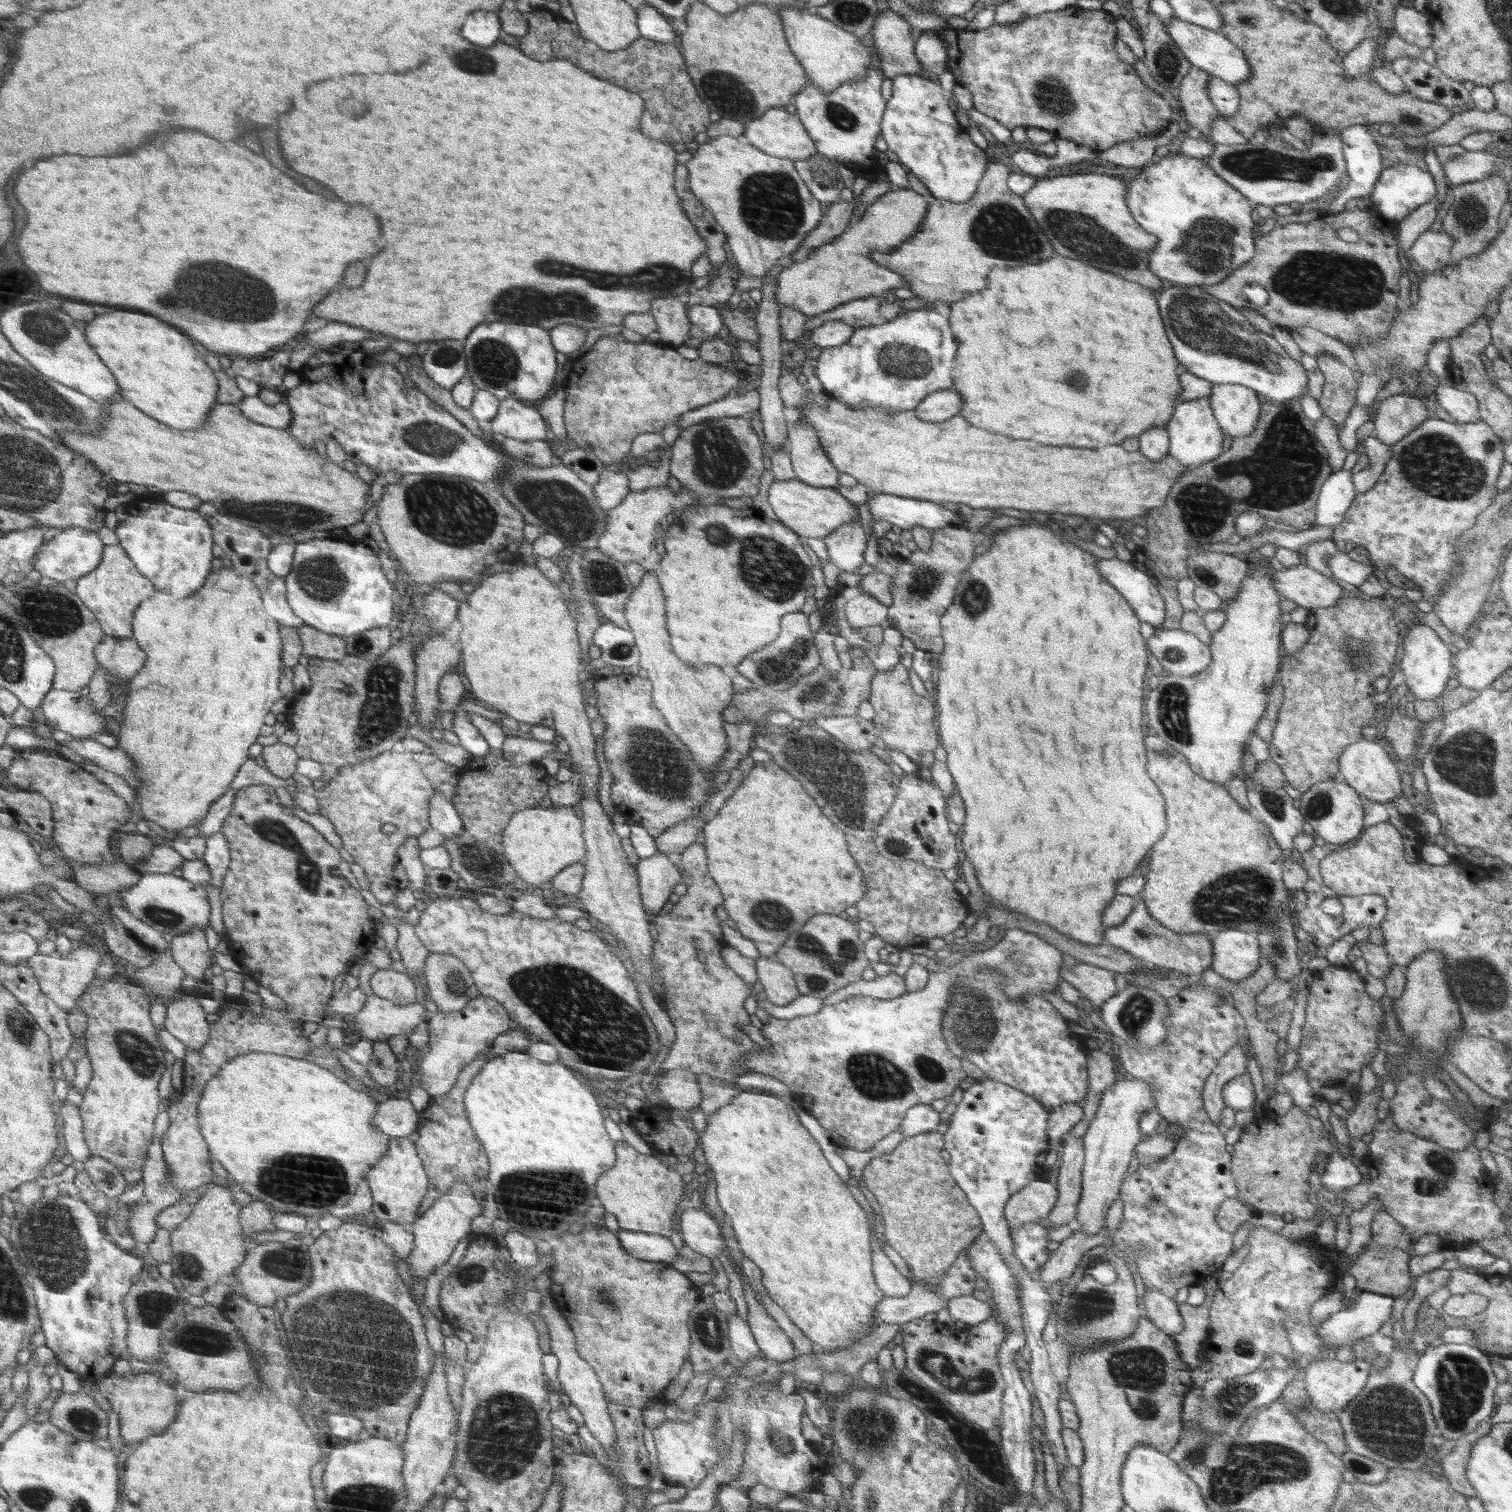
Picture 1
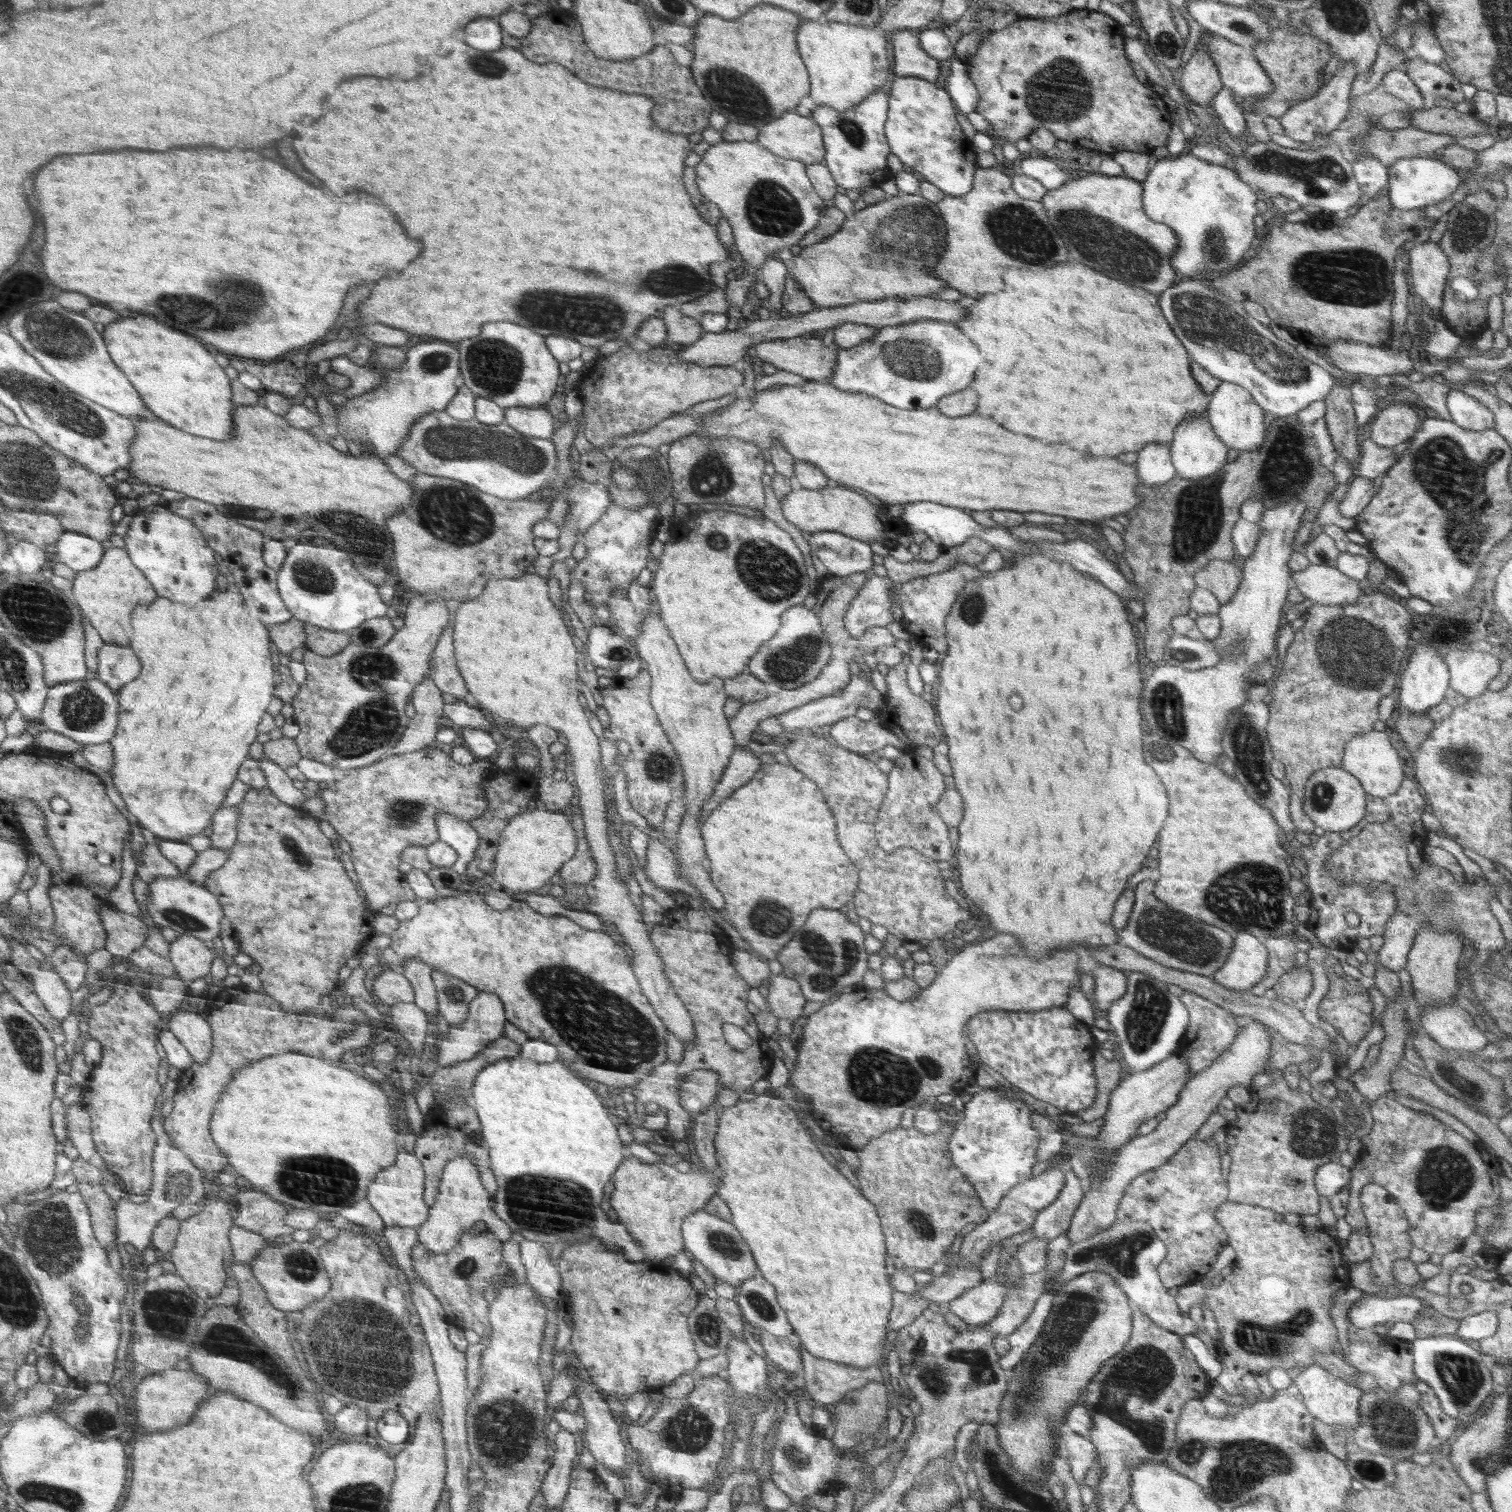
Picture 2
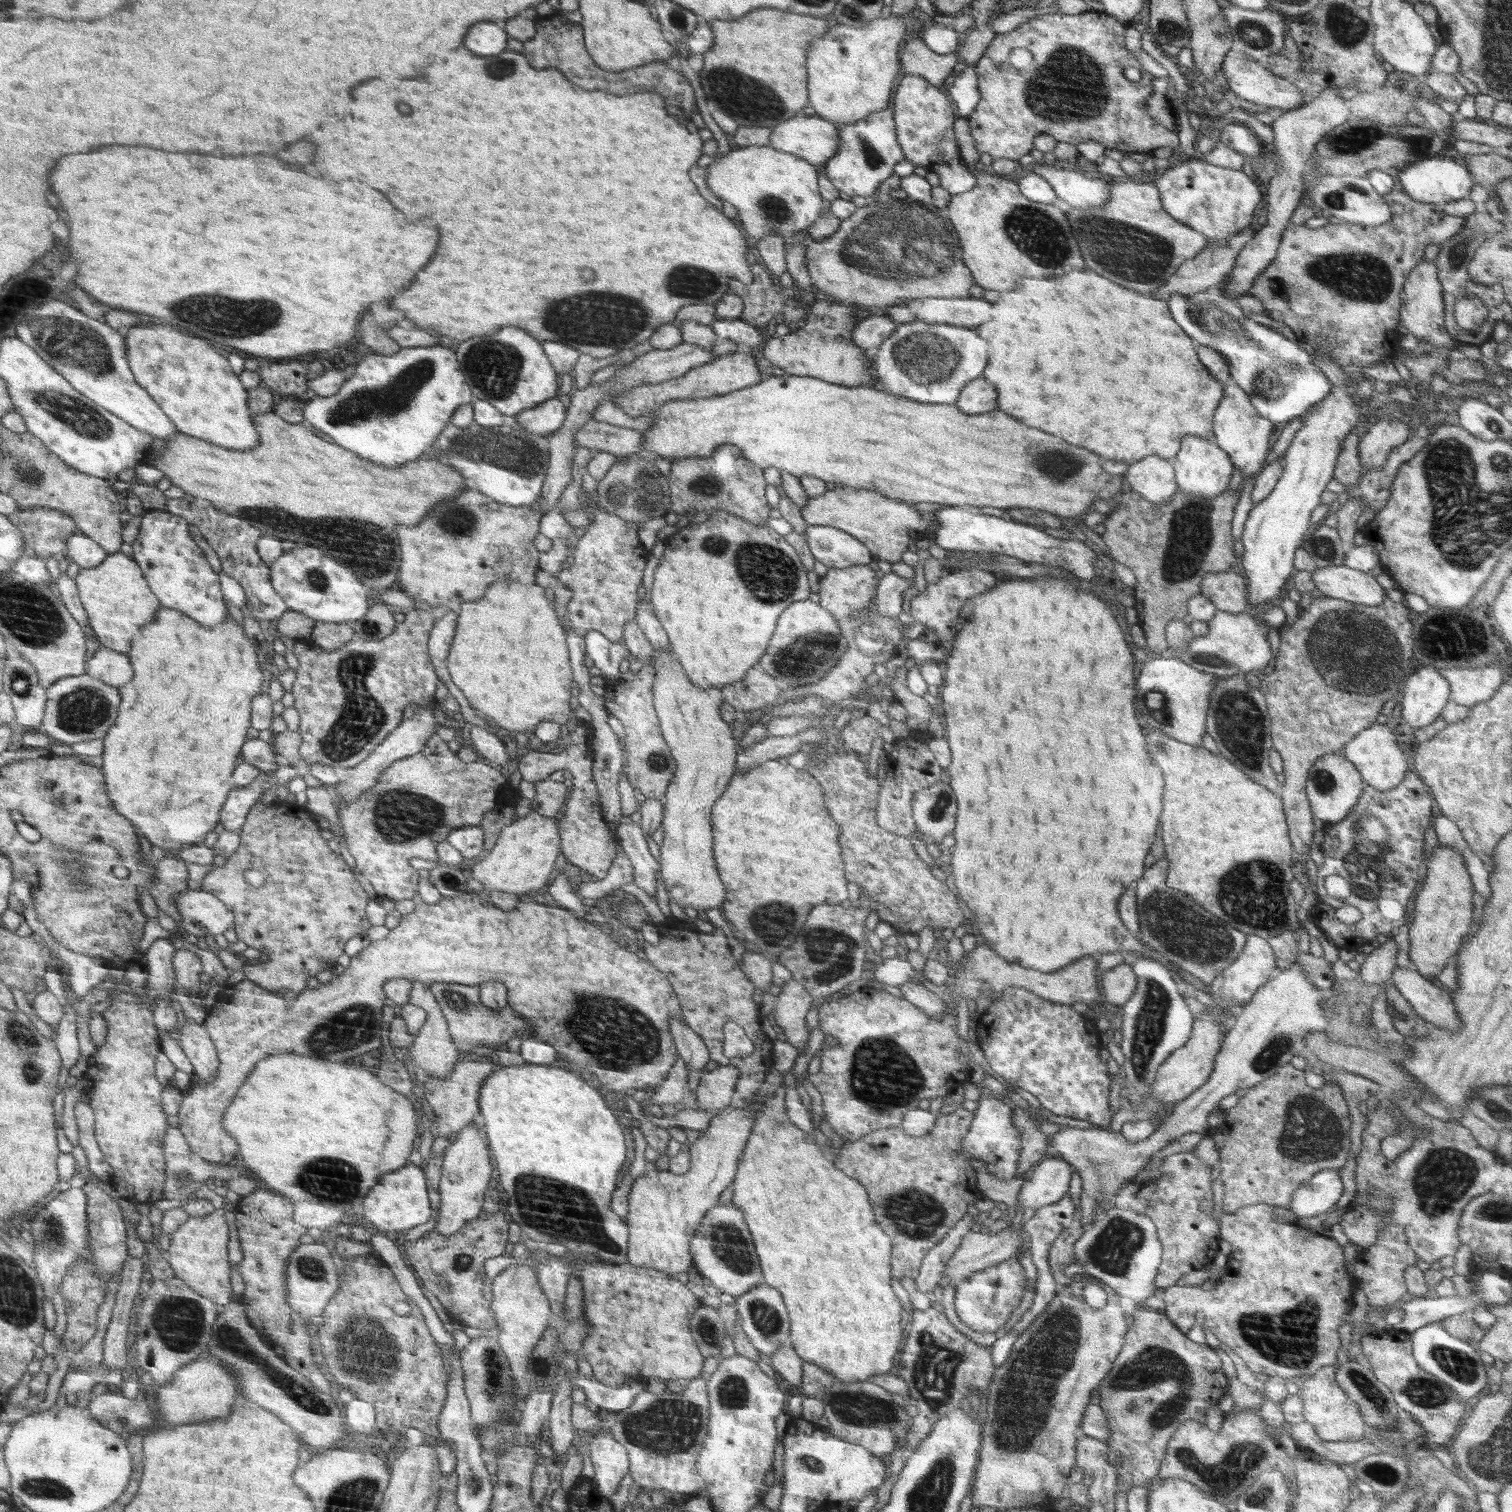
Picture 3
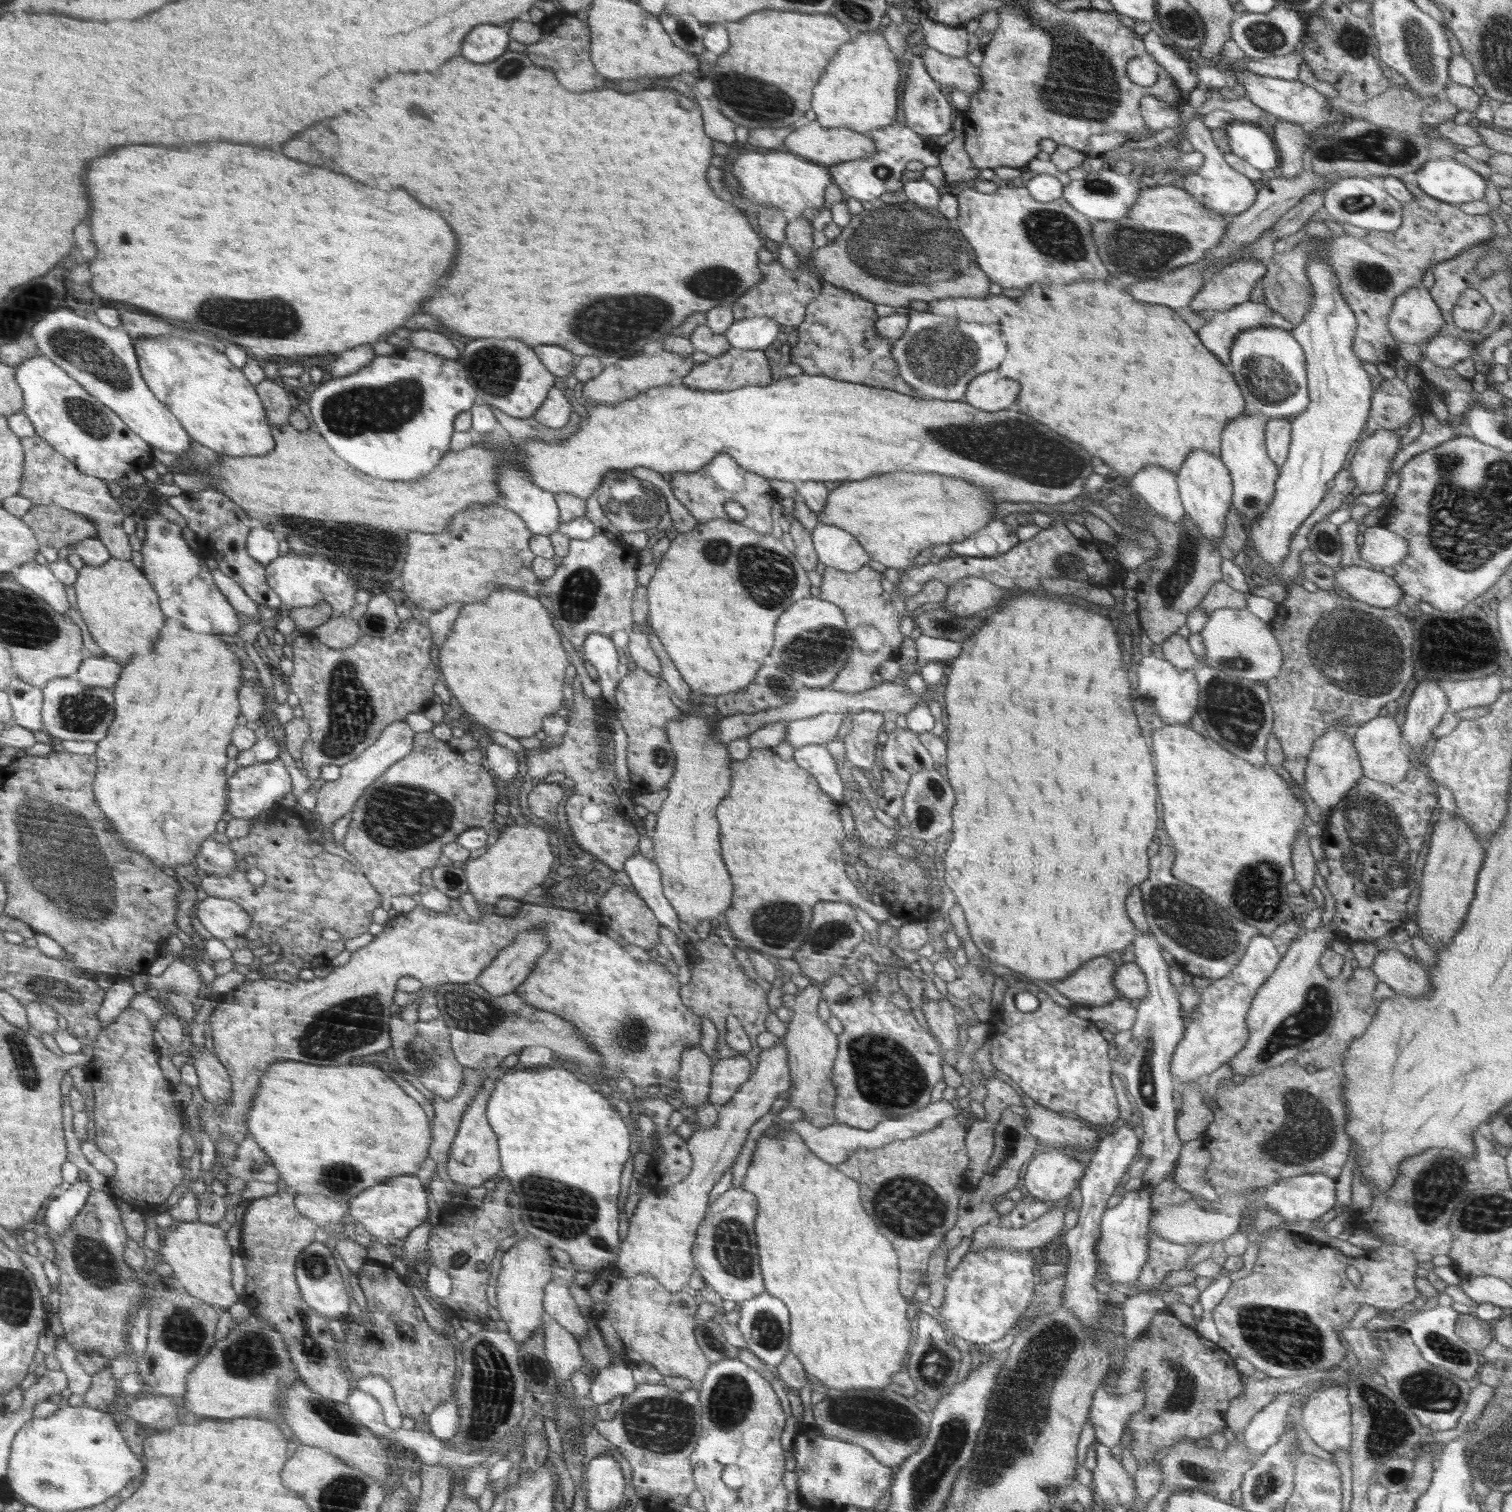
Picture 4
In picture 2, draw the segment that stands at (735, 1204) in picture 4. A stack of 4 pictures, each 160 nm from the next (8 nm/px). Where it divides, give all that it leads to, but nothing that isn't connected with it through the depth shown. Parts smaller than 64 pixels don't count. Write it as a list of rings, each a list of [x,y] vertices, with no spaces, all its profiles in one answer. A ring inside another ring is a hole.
[[[704,1209],[689,1214],[681,1225],[681,1233],[684,1235],[685,1250],[690,1252],[708,1272],[714,1274],[715,1278],[724,1283],[738,1288],[744,1280],[752,1278],[759,1271],[748,1244],[744,1243],[736,1227],[715,1214],[709,1214]]]

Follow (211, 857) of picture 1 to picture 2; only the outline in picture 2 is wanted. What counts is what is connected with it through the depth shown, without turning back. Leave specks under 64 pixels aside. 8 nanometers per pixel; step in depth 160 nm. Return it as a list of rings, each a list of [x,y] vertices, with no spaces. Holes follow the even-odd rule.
[[[222,807],[214,814],[211,846],[229,850],[237,842],[239,809],[236,807]]]

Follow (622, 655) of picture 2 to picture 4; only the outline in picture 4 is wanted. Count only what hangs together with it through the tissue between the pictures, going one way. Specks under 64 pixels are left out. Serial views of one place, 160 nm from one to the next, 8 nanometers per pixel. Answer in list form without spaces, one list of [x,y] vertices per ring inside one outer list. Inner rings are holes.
[[[592,633],[585,638],[580,650],[582,658],[590,662],[599,674],[598,683],[602,691],[602,699],[614,705],[615,692],[621,681],[621,676],[616,669],[620,662],[618,659],[619,649],[614,645],[611,637]]]

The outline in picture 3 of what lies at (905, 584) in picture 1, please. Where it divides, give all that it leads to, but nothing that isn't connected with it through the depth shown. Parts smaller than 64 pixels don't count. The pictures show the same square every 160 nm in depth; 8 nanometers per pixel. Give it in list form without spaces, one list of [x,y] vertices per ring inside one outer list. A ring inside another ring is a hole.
[[[976,568],[962,569],[948,573],[938,582],[928,585],[924,592],[919,592],[910,603],[910,612],[914,621],[921,622],[925,628],[931,628],[938,634],[937,643],[950,645],[960,630],[959,610],[966,600],[978,596],[998,584],[998,578],[994,574]]]

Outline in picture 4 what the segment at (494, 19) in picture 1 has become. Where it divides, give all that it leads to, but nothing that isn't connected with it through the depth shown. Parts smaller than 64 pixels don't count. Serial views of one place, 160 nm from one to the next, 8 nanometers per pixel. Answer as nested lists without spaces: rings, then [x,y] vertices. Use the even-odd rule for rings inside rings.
[[[485,24],[478,26],[470,38],[466,38],[466,46],[462,46],[460,54],[470,58],[470,62],[492,62],[507,51],[511,41],[507,28],[500,25]]]

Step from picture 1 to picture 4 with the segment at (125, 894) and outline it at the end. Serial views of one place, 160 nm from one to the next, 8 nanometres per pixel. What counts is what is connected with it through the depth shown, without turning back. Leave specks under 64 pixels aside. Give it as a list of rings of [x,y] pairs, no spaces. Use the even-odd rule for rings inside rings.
[[[208,897],[202,900],[196,913],[200,924],[219,939],[242,937],[252,922],[245,908],[222,898]]]

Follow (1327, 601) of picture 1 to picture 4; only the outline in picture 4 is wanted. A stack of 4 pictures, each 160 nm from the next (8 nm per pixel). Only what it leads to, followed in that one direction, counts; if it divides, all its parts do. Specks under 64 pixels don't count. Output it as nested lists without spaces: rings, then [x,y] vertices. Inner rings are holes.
[[[1360,565],[1336,568],[1334,580],[1348,596],[1370,606],[1397,607],[1400,598],[1406,596],[1392,576]]]

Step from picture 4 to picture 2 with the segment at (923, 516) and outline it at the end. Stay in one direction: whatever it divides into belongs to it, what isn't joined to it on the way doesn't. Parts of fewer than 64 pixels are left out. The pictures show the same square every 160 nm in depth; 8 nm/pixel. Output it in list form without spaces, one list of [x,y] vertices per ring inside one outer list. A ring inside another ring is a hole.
[[[840,484],[837,487],[826,486],[820,490],[794,487],[781,500],[781,509],[784,518],[797,526],[805,535],[832,530],[864,542],[880,542],[886,548],[892,549],[899,544],[898,538],[901,534],[910,532],[901,517],[892,517],[886,513],[883,504],[874,505],[864,495]]]

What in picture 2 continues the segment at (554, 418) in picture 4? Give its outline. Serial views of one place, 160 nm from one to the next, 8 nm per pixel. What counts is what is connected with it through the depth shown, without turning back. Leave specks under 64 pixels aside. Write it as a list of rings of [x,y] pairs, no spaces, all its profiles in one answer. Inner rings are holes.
[[[545,406],[512,407],[504,410],[506,425],[534,438],[550,439],[559,425]]]

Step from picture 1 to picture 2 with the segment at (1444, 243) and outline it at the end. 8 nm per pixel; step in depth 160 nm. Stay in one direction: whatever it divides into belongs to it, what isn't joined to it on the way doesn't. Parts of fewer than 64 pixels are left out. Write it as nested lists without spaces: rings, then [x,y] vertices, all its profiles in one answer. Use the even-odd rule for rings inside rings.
[[[1425,241],[1416,244],[1409,249],[1409,267],[1412,274],[1412,287],[1414,295],[1418,301],[1423,301],[1430,309],[1430,318],[1438,321],[1441,318],[1441,308],[1444,296],[1444,290],[1447,286],[1447,280],[1450,270],[1450,263],[1439,243]]]

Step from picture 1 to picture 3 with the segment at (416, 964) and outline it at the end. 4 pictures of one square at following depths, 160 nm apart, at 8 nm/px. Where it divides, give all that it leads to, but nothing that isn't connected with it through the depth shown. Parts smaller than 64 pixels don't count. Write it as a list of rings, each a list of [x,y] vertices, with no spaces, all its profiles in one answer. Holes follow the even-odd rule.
[[[412,980],[412,991],[409,996],[410,1004],[419,1006],[427,1012],[427,1019],[420,1032],[413,1037],[412,1045],[408,1047],[410,1062],[416,1068],[423,1068],[428,1072],[428,1076],[435,1079],[443,1079],[451,1073],[453,1066],[458,1063],[458,1049],[452,1042],[452,1037],[447,1025],[447,1020],[430,990],[430,985],[421,983],[419,980]]]

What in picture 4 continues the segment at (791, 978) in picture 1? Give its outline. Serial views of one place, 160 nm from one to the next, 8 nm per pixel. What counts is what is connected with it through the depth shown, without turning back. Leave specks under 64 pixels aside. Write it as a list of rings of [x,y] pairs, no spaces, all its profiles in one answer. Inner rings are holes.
[[[810,984],[804,990],[797,992],[794,995],[795,1006],[793,1007],[794,1014],[791,1020],[786,1022],[787,1032],[783,1036],[786,1049],[788,1050],[788,1065],[792,1070],[793,1084],[790,1089],[790,1101],[788,1106],[799,1108],[804,1113],[804,1120],[808,1121],[814,1126],[830,1126],[837,1122],[836,1119],[836,1100],[837,1100],[837,1087],[830,1082],[828,1076],[832,1074],[833,1062],[837,1058],[838,1050],[838,1035],[832,1034],[828,1030],[828,1025],[824,1026],[822,1020],[818,1018],[816,1006],[820,1000],[820,990],[818,985]]]

